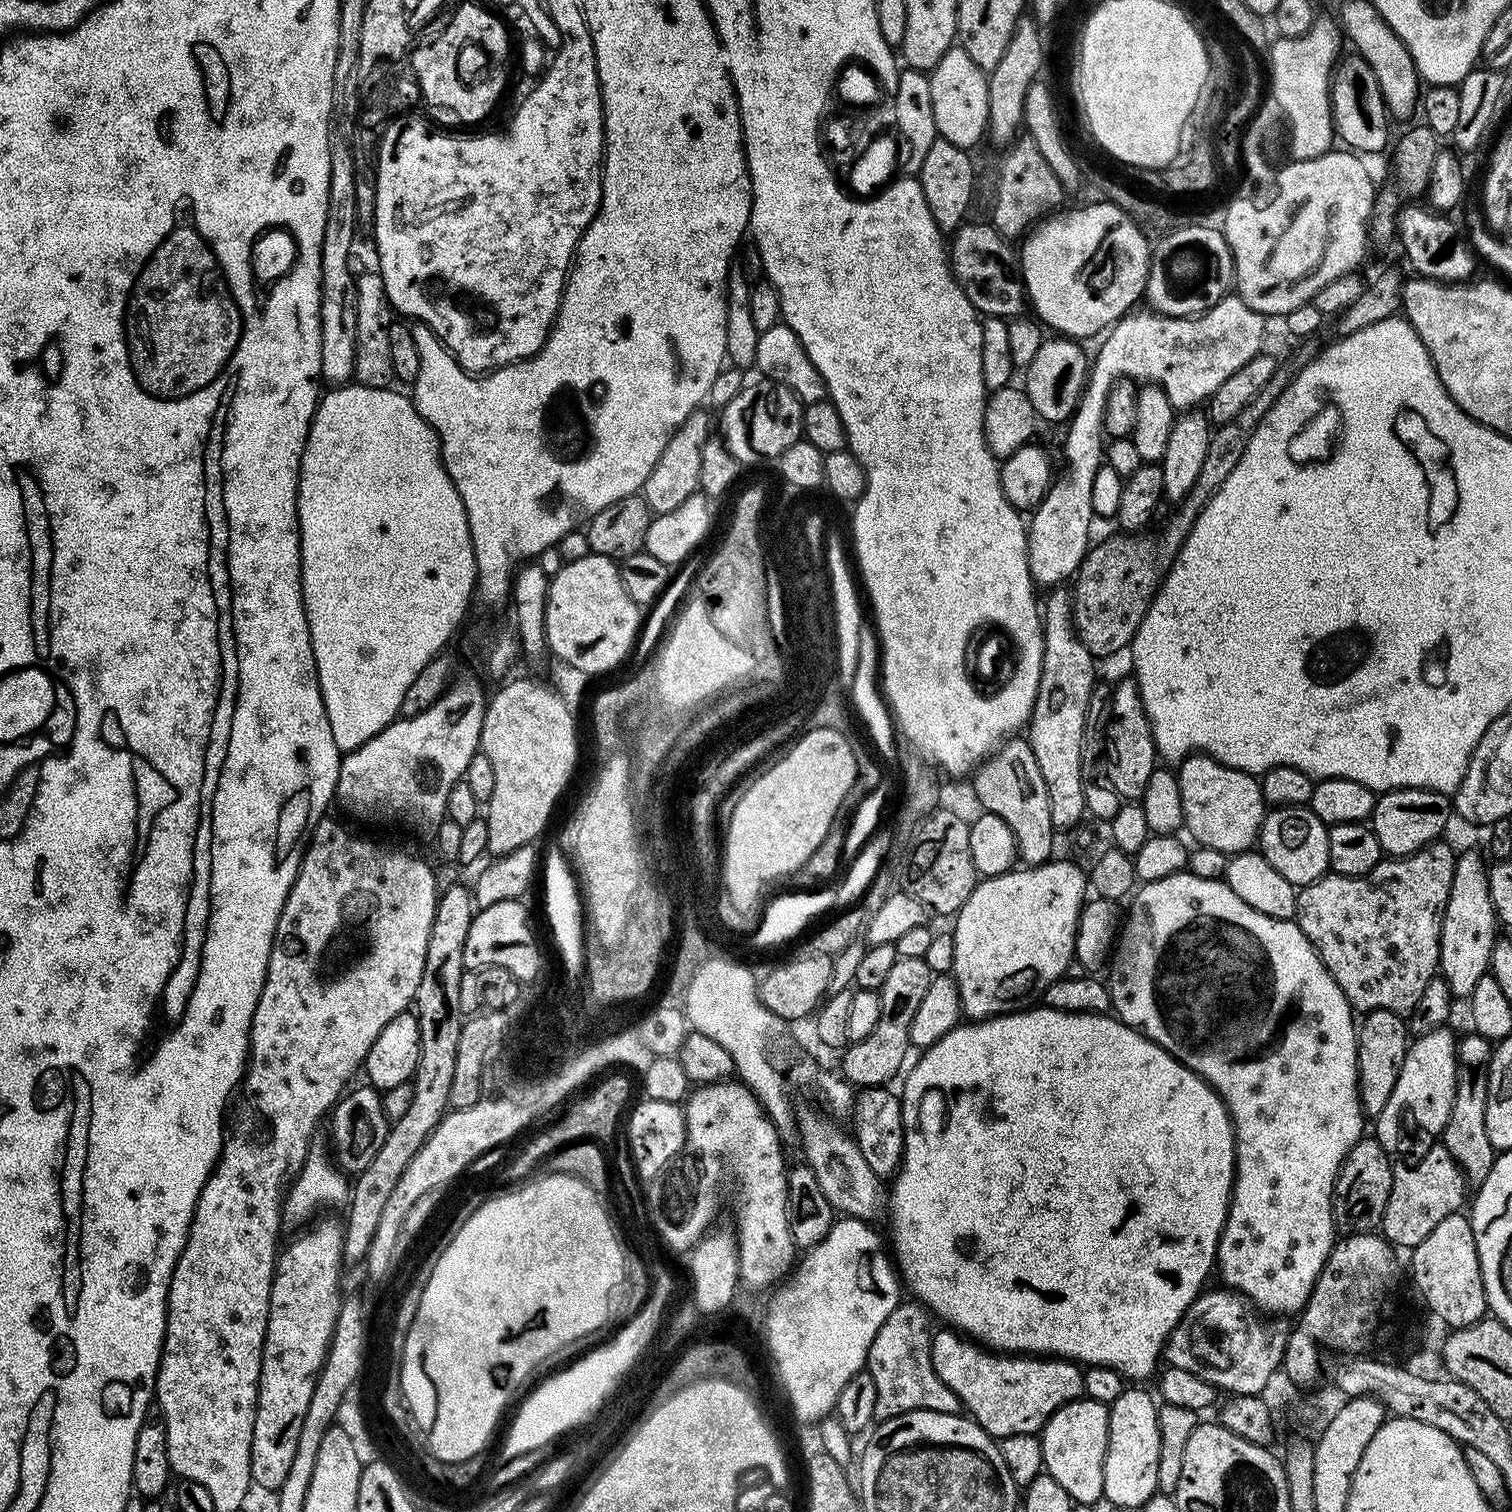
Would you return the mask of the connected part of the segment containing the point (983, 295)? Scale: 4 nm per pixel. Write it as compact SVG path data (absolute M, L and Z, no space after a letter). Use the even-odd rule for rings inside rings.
M965 222L951 233L950 263L952 275L960 283L960 289L970 298L981 317L998 316L1016 318L1026 308L1024 274L1020 268L1020 253L1009 237L1003 236L991 223Z

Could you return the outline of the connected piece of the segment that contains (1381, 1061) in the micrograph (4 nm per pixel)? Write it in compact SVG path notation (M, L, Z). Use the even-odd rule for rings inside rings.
M1390 1010L1363 1013L1356 1030L1356 1045L1358 1046L1360 1105L1364 1107L1365 1117L1380 1116L1382 1109L1386 1107L1386 1102L1390 1102L1390 1093L1394 1090L1394 1082L1398 1082L1398 1074L1402 1070L1402 1062L1408 1053L1409 1043L1410 1031L1405 1017L1394 1014Z

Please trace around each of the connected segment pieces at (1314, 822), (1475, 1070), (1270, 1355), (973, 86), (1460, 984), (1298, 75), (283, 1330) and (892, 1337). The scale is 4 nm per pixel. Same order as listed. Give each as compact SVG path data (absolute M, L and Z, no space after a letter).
M1301 806L1298 808L1274 808L1265 815L1264 825L1260 827L1258 848L1266 862L1288 879L1291 884L1303 886L1313 884L1329 871L1328 866L1328 830L1329 825L1322 823L1311 808Z
M1467 1034L1460 1036L1456 1046L1456 1093L1454 1106L1450 1106L1450 1118L1442 1133L1442 1142L1454 1158L1456 1165L1464 1171L1469 1185L1478 1186L1486 1182L1498 1155L1486 1134L1486 1102L1488 1101L1488 1067L1492 1061L1493 1041L1484 1036Z
M1223 1290L1224 1292L1208 1292L1197 1296L1194 1303L1186 1310L1186 1314L1178 1322L1178 1326L1168 1335L1168 1342L1164 1345L1162 1353L1163 1359L1169 1365L1178 1370L1186 1370L1190 1374L1194 1374L1198 1378L1202 1378L1208 1384L1213 1384L1221 1393L1240 1395L1254 1395L1259 1396L1264 1392L1263 1388L1267 1386L1272 1380L1272 1375L1278 1372L1278 1369L1284 1362L1284 1347L1288 1341L1288 1334L1290 1331L1289 1325L1284 1324L1267 1324L1263 1320L1265 1317L1243 1295L1233 1290Z
M953 46L949 52L938 62L938 66L932 69L928 76L930 82L930 98L934 101L934 122L939 139L954 142L954 146L975 149L974 146L988 132L988 78L974 61L970 54L959 46Z
M1460 852L1456 858L1454 882L1450 882L1450 898L1446 902L1440 931L1439 975L1444 978L1453 997L1471 997L1478 978L1489 975L1491 954L1498 939L1498 921L1488 889L1489 865L1476 852Z
M1318 18L1298 38L1276 38L1271 41L1270 64L1276 72L1275 102L1282 107L1293 125L1293 137L1289 138L1288 150L1303 156L1305 160L1318 158L1333 151L1334 125L1330 103L1330 66L1341 55L1342 29L1335 19Z
M339 1219L320 1220L310 1227L305 1227L297 1240L290 1241L285 1248L283 1245L272 1274L252 1435L252 1483L257 1489L279 1490L290 1472L294 1450L298 1450L302 1421L306 1419L306 1410L310 1410L316 1379L324 1369L328 1343L340 1316L340 1268L345 1267L344 1229Z
M901 1302L882 1322L874 1342L868 1347L866 1370L874 1378L874 1414L873 1421L889 1420L898 1414L914 1410L930 1410L942 1414L957 1414L961 1411L960 1399L938 1374L930 1362L930 1346L933 1329L928 1328L930 1313L919 1302Z

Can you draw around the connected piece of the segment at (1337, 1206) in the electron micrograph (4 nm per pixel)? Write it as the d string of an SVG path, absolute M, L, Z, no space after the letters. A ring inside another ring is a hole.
M1361 1138L1346 1154L1342 1166L1338 1170L1338 1178L1332 1195L1332 1218L1336 1221L1337 1229L1344 1234L1358 1232L1372 1232L1381 1227L1386 1202L1390 1198L1390 1186L1392 1185L1392 1166L1394 1160L1387 1150L1374 1138Z

